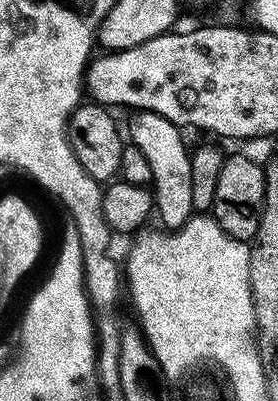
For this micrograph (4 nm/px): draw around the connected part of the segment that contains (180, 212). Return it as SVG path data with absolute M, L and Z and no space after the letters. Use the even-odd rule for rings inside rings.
M136 111L131 120L130 143L145 154L153 169L154 211L164 229L174 230L183 227L193 215L193 170L191 152L183 145L180 125L161 118L161 114Z

